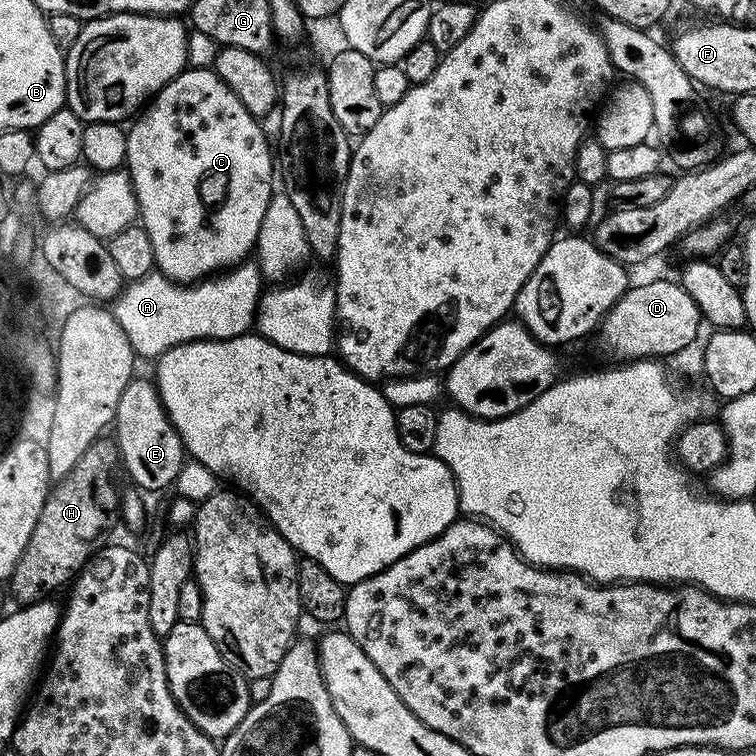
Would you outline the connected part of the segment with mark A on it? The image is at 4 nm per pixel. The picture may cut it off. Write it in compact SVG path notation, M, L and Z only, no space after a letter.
M245 262L204 281L191 285L176 284L159 272L151 272L140 280L131 281L118 295L112 306L112 313L126 336L130 339L133 351L139 357L160 356L174 345L194 340L227 340L230 337L245 335L255 323L255 316L264 279L259 266L254 262Z

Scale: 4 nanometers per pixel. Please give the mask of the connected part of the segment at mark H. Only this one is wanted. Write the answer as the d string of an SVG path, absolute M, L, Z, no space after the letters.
M101 438L95 440L78 458L78 466L66 474L66 478L55 481L54 487L49 491L46 502L42 506L42 514L30 534L30 542L26 542L26 550L22 558L14 566L10 583L12 592L20 599L21 605L36 604L39 600L47 600L60 587L67 585L87 565L97 551L101 543L100 535L111 526L117 523L120 510L121 489L116 489L116 480L112 477L112 471L118 468L118 451L111 439Z

